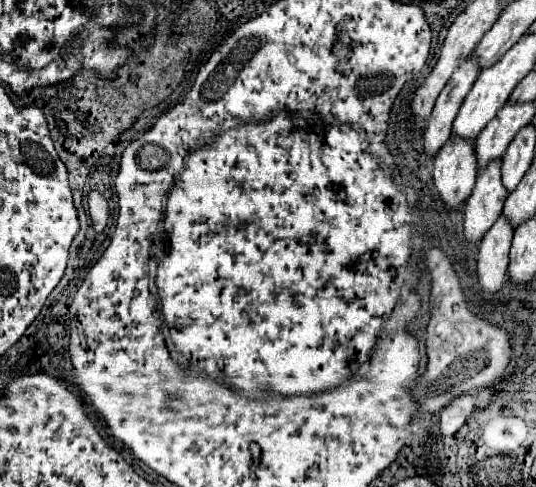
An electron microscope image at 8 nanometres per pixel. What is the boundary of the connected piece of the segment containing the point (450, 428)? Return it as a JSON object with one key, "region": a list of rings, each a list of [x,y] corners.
{"region":[[[461,395],[451,405],[441,409],[441,413],[439,413],[441,435],[455,435],[463,427],[463,423],[471,417],[473,409],[475,409],[473,395]]]}

